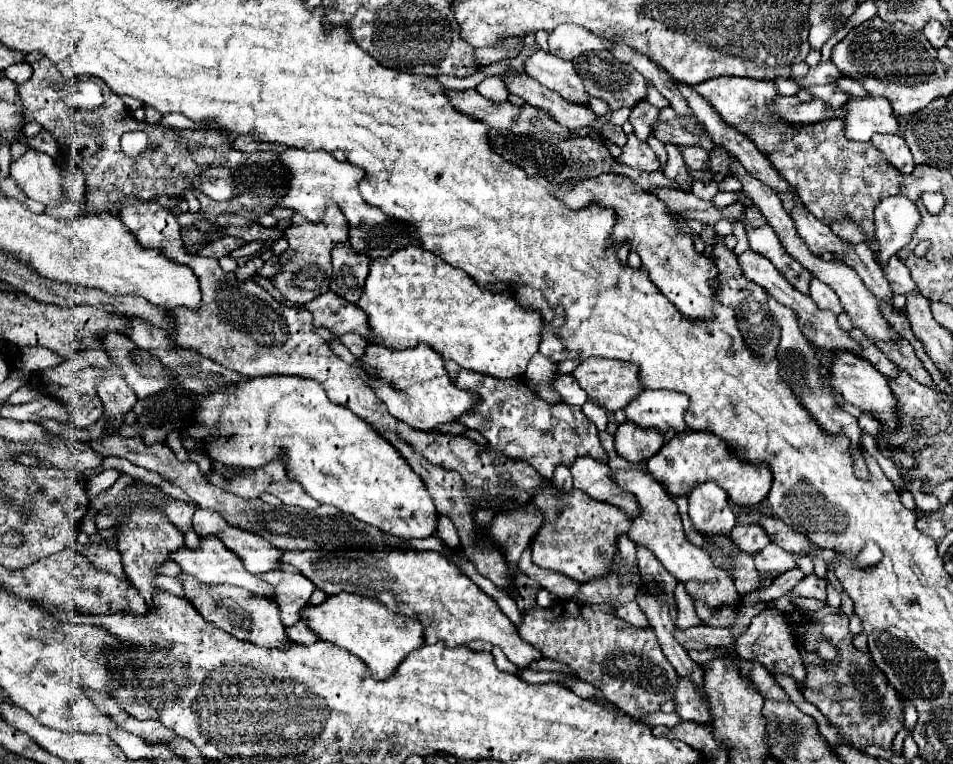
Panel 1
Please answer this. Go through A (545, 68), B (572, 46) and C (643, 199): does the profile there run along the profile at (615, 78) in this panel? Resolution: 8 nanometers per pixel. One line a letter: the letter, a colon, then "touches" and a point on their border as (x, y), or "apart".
A: touches (580, 78)
B: touches (591, 51)
C: apart

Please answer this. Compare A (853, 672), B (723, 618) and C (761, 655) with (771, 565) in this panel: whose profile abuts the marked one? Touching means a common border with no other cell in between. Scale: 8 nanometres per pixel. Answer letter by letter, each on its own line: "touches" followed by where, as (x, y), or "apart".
A: apart
B: apart
C: apart

